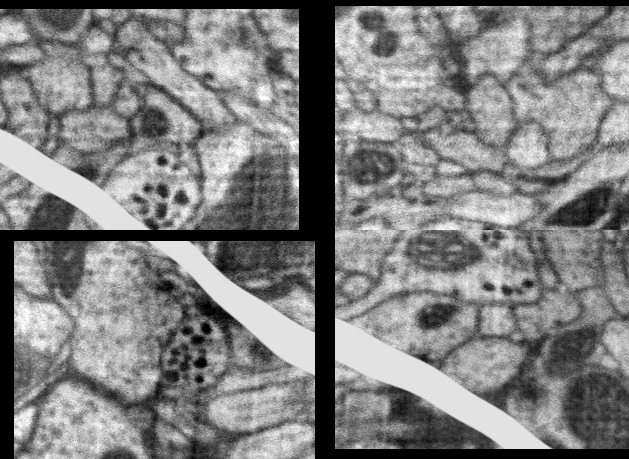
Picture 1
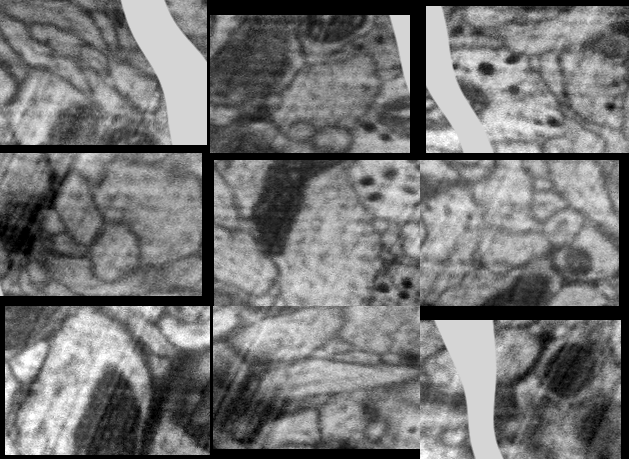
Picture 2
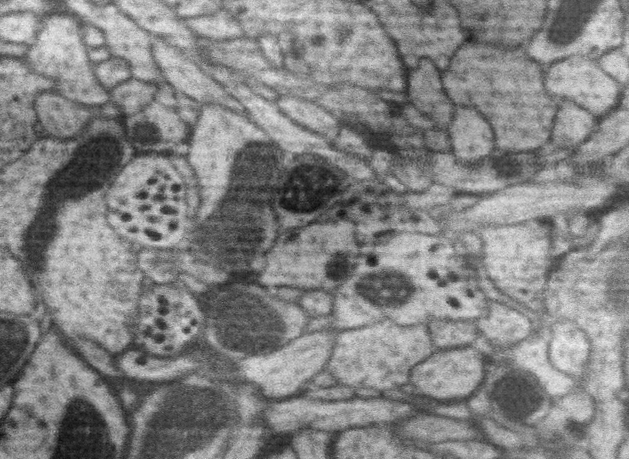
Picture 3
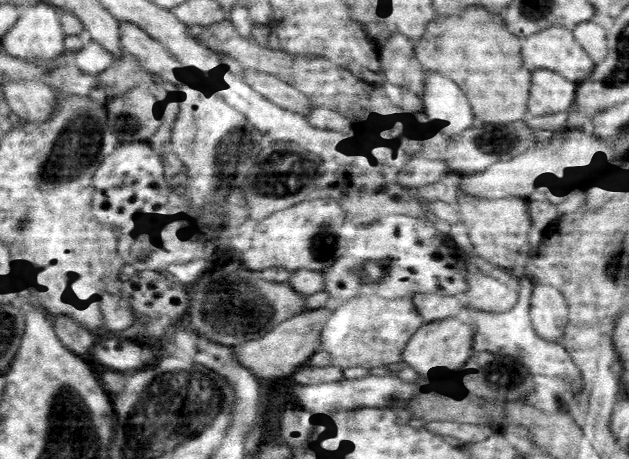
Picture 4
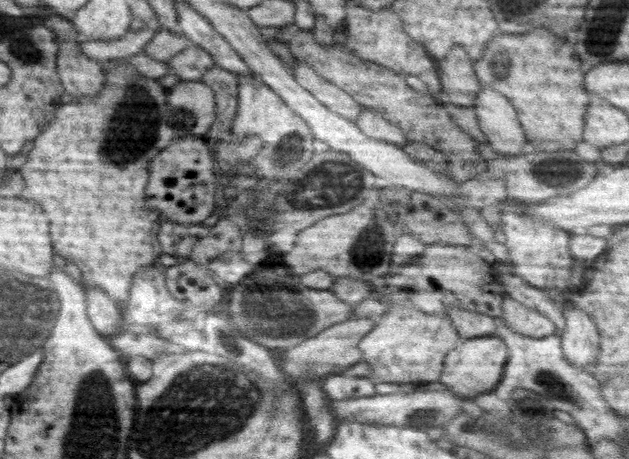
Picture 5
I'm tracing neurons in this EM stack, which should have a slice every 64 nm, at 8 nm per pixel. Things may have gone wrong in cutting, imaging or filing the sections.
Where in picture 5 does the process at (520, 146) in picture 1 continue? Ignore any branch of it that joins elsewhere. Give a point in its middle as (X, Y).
(500, 124)

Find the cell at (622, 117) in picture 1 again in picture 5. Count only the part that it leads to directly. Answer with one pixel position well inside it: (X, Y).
(606, 126)

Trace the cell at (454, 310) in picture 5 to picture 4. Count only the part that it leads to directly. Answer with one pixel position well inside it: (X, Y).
(431, 308)

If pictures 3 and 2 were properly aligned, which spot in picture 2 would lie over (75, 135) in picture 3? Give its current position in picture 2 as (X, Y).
(509, 261)

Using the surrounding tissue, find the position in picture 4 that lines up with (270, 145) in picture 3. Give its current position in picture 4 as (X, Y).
(248, 131)

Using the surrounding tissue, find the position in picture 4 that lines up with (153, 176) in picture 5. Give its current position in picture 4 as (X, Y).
(103, 184)

